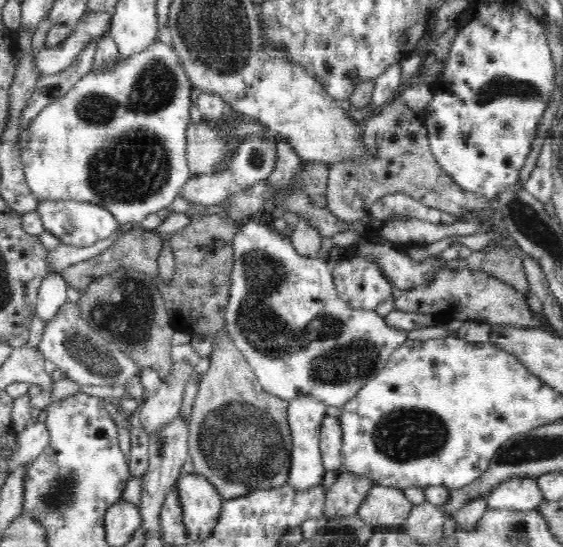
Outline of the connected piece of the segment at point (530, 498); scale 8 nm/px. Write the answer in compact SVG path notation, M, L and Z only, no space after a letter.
M508 478L486 498L491 508L521 512L537 510L545 497L535 478Z

